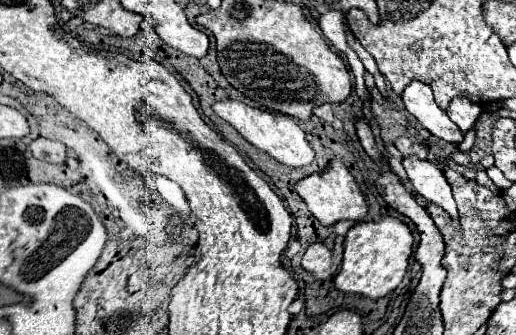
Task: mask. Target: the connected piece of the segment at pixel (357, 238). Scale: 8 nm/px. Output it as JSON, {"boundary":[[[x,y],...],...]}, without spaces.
{"boundary":[[[382,217],[380,221],[360,221],[356,223],[344,239],[344,261],[334,277],[336,289],[344,293],[360,293],[370,299],[380,299],[394,291],[408,269],[408,259],[412,255],[412,231],[398,217]]]}

